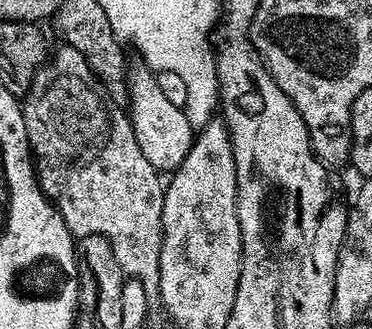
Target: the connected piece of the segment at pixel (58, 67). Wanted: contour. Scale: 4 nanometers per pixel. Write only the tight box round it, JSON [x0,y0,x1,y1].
[22,43,164,298]

